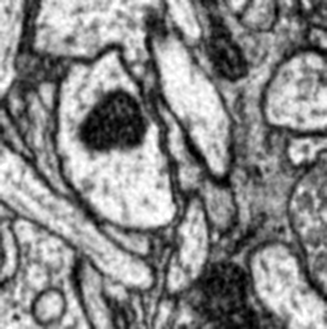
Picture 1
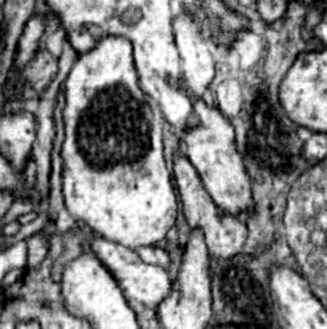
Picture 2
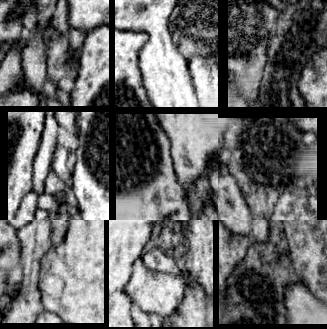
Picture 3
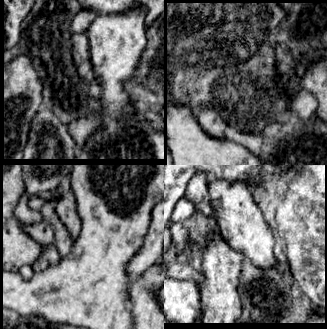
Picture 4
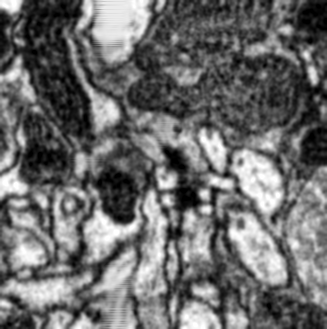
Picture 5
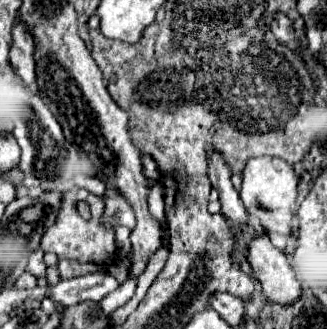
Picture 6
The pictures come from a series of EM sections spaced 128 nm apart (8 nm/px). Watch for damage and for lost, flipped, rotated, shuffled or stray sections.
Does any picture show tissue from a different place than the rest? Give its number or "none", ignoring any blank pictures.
none

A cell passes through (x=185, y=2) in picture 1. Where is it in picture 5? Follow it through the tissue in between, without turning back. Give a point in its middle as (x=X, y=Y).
(x=210, y=138)

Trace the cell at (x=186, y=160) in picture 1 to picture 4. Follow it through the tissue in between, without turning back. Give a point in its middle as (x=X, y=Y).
(x=222, y=306)

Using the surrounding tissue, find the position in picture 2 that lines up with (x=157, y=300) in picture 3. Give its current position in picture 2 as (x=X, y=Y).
(x=163, y=303)

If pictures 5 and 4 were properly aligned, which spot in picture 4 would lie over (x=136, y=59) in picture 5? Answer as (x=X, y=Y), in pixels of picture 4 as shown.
(x=139, y=53)

